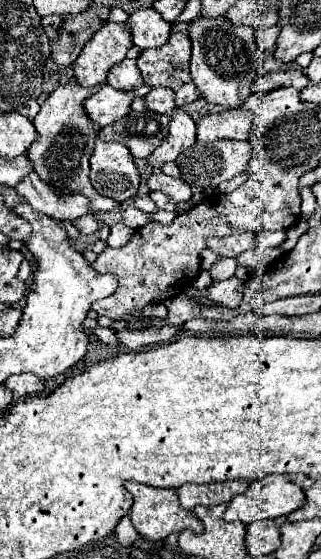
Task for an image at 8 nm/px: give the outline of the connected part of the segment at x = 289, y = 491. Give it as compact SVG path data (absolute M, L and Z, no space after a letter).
M259 478L249 484L249 488L233 496L225 510L227 522L255 522L255 520L267 520L267 518L279 518L287 516L295 508L303 506L305 492L299 484L293 484L285 478Z

